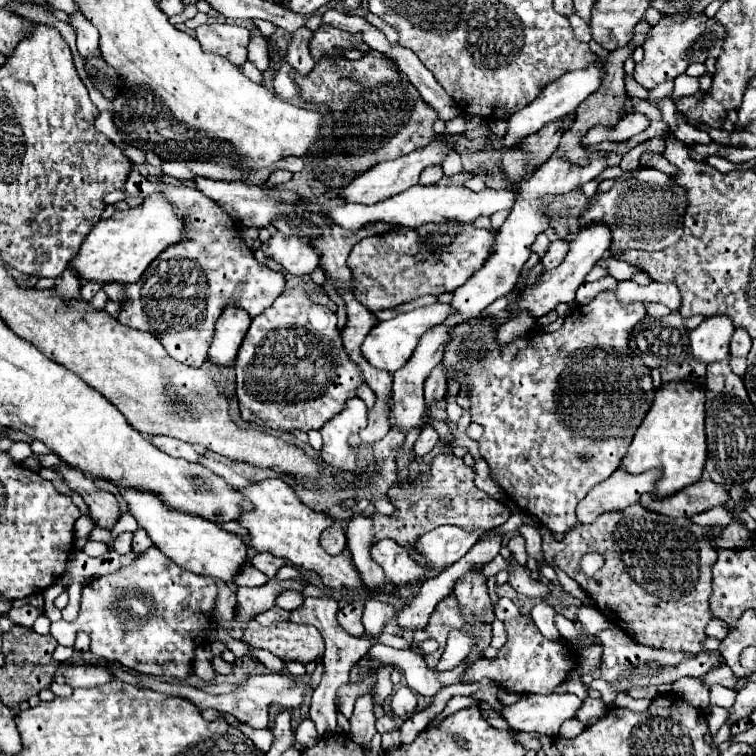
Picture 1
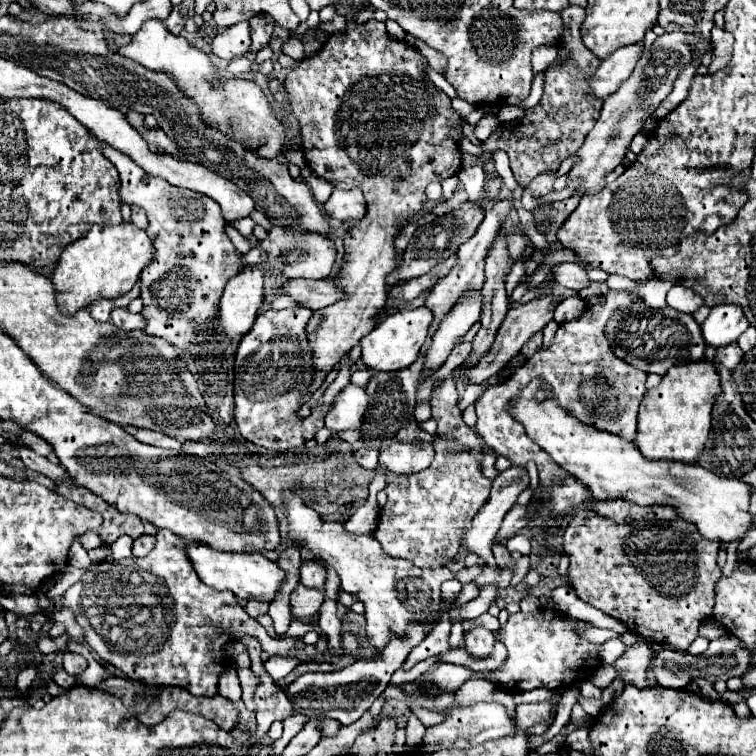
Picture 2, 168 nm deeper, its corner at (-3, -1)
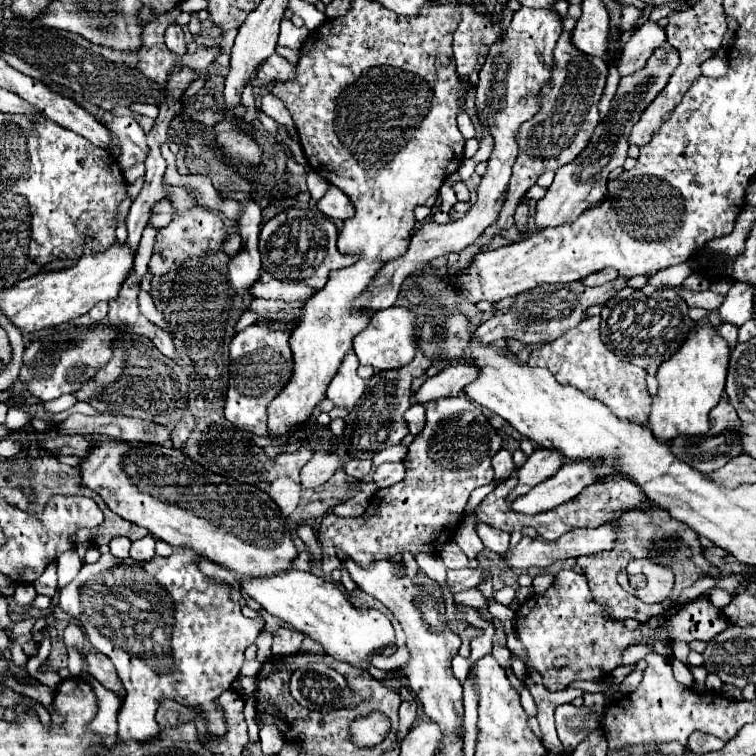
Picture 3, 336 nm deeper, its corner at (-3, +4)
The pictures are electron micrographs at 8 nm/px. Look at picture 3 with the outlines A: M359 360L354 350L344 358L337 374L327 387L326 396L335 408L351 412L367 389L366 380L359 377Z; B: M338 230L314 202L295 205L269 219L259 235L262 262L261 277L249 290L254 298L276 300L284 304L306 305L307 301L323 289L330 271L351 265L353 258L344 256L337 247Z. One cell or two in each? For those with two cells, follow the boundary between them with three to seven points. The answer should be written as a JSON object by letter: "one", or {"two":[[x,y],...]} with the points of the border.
{"A":"one","B":{"two":[[262,271],[264,270],[280,280],[305,281],[315,291]]}}

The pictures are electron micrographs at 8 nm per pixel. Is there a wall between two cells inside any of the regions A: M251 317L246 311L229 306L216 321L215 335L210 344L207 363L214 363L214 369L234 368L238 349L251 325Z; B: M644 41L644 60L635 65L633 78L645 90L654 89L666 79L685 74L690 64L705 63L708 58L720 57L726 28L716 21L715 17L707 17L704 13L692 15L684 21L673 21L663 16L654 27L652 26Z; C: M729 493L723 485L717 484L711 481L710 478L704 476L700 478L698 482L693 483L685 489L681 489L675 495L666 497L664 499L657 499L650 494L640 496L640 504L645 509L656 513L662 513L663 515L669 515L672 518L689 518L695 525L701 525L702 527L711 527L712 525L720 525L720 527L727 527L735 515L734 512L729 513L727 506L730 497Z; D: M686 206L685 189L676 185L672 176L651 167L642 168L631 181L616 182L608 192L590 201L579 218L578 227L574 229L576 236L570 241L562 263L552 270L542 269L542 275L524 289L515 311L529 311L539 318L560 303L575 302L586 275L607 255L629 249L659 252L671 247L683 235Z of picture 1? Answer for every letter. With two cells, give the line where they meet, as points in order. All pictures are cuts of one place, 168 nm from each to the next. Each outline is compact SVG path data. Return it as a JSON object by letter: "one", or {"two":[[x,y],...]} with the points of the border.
{"A":"one","B":"one","C":{"two":[[726,505],[718,504],[708,510],[691,514],[688,517]]},"D":{"two":[[578,227],[591,222],[604,223],[612,235],[609,254]]}}

